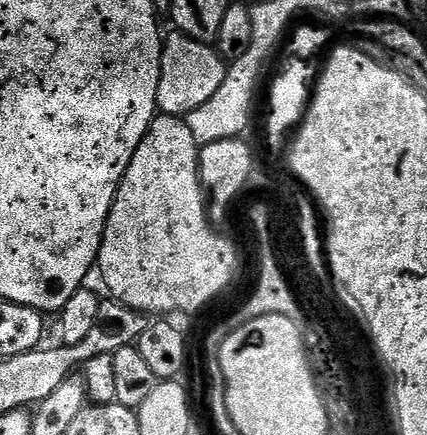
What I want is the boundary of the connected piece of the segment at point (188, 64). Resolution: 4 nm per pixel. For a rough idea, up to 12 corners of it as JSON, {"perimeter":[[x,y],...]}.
{"perimeter":[[166,34],[156,100],[185,116],[224,84],[213,45]]}

